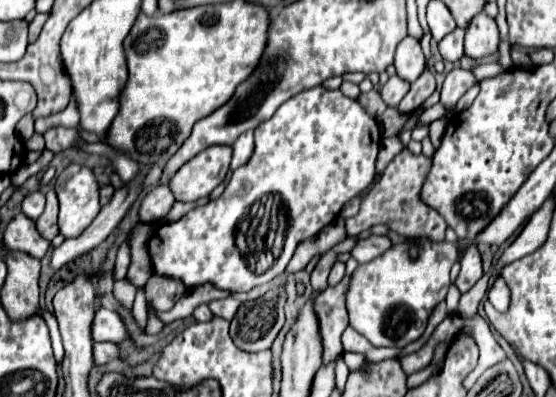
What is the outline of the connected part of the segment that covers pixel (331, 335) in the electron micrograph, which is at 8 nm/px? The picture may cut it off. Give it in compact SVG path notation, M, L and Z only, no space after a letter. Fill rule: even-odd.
M348 276L334 286L320 292L314 300L314 312L318 316L318 328L320 328L320 340L324 348L324 360L322 364L330 364L340 352L340 334L348 326L348 314L344 306L344 294L348 290Z

